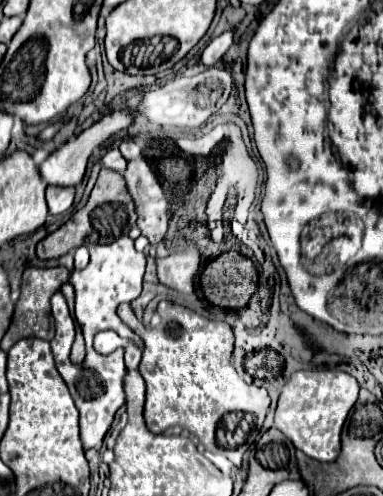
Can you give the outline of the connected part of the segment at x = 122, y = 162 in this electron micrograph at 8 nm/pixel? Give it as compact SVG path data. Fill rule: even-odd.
M112 147L112 149L108 149L106 155L102 157L102 165L108 167L108 169L114 169L114 171L118 171L118 173L122 173L122 171L126 169L126 159L122 157L122 153L120 153L116 147Z

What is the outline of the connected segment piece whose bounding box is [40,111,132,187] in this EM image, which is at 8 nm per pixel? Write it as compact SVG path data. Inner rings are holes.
M114 111L114 113L108 113L104 115L98 123L94 123L90 129L84 129L80 135L72 137L70 141L66 141L62 147L58 147L56 151L50 153L50 157L40 165L40 173L42 177L46 179L48 185L64 185L64 187L74 187L82 181L84 173L86 173L86 163L88 163L88 157L92 155L92 151L96 147L100 147L110 135L114 135L116 131L122 131L126 127L130 127L132 123L132 117L128 111Z

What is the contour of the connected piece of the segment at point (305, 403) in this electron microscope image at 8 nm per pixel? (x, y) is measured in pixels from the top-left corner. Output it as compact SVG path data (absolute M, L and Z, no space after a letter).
M296 371L282 387L276 407L276 427L316 461L334 461L340 455L340 433L358 399L358 381L344 371Z

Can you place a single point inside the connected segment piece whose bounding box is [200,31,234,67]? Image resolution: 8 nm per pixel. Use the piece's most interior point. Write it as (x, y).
(217, 47)

